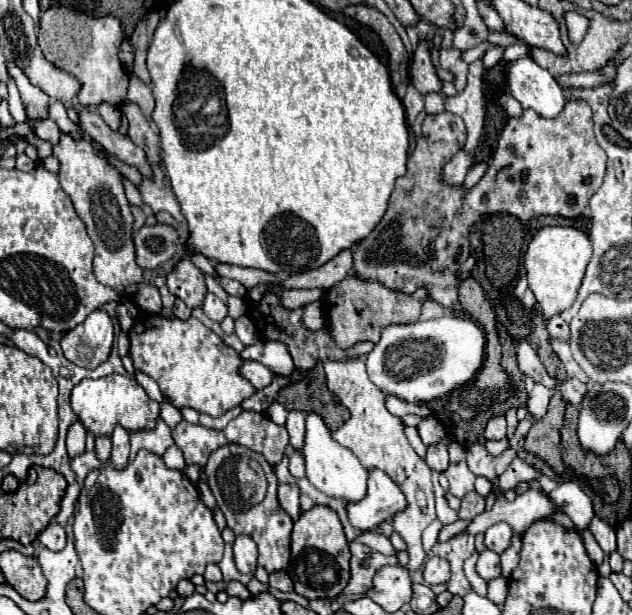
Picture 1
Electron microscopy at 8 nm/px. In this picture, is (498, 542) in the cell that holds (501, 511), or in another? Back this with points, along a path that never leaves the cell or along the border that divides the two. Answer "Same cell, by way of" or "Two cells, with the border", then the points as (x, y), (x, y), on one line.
Two cells, with the border (484, 533), (488, 528), (490, 528), (490, 526), (493, 526), (498, 522), (507, 522), (512, 527), (512, 530), (515, 532), (515, 534)

